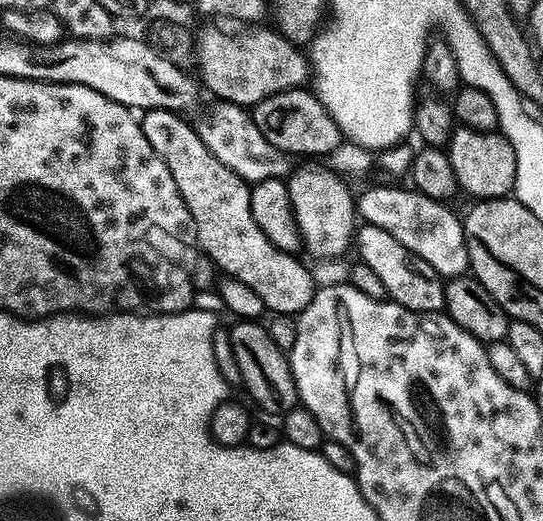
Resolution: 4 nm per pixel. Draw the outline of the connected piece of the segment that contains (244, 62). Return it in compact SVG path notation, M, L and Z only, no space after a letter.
M214 27L211 31L206 31L203 35L200 35L200 72L202 71L202 75L204 78L210 82L210 91L216 96L219 100L225 101L227 103L236 103L239 107L245 107L247 109L253 108L254 104L259 103L260 101L264 101L268 97L272 97L276 93L280 93L281 91L292 91L303 86L302 83L306 79L306 69L308 73L308 59L304 54L303 48L299 46L299 44L292 43L290 40L285 39L281 33L277 30L271 29L271 31L250 31L254 29L242 29L246 31L242 31L239 35L229 35L226 31L221 31L220 28Z

